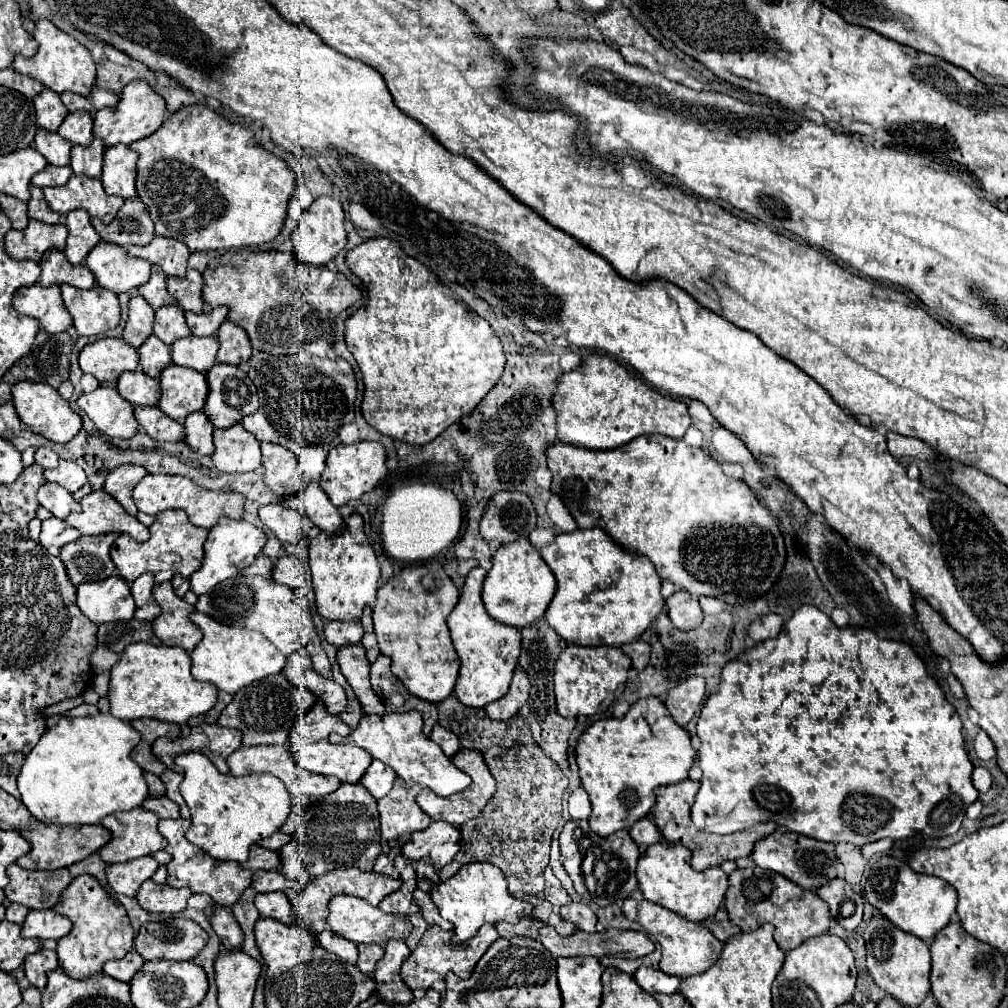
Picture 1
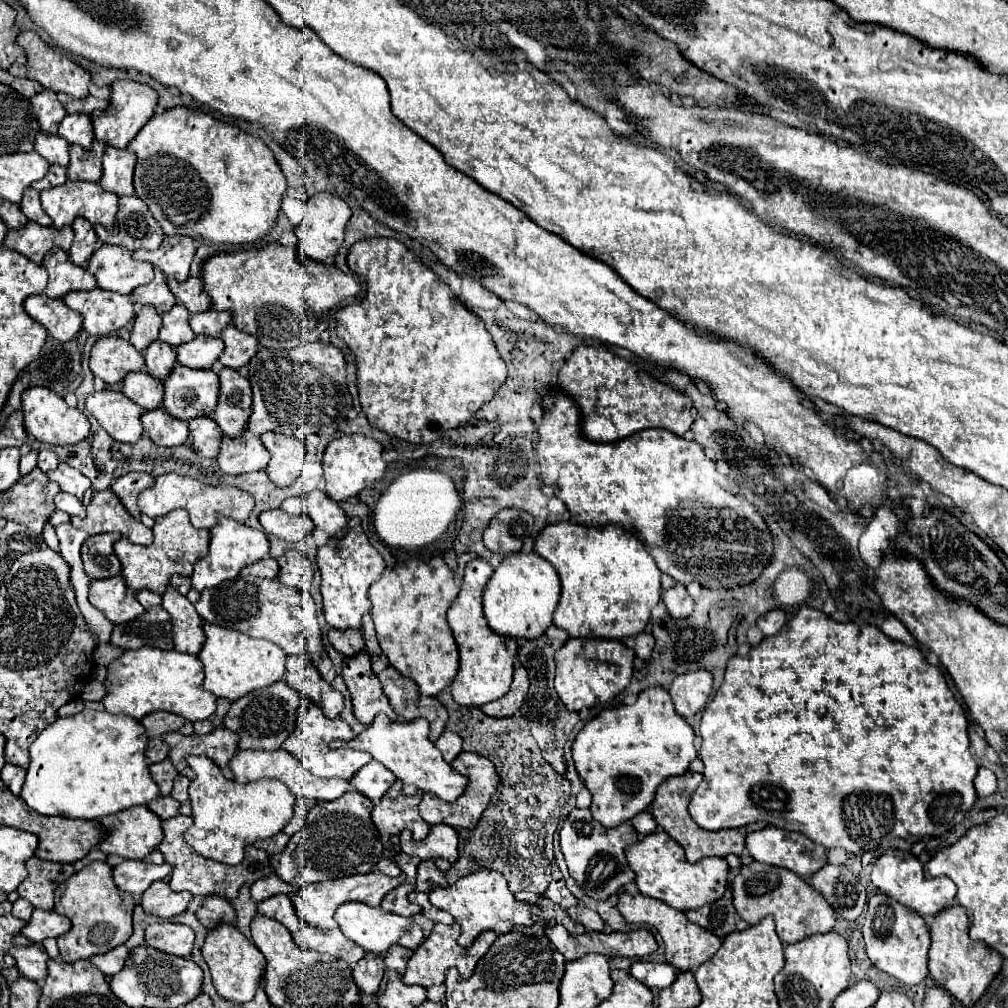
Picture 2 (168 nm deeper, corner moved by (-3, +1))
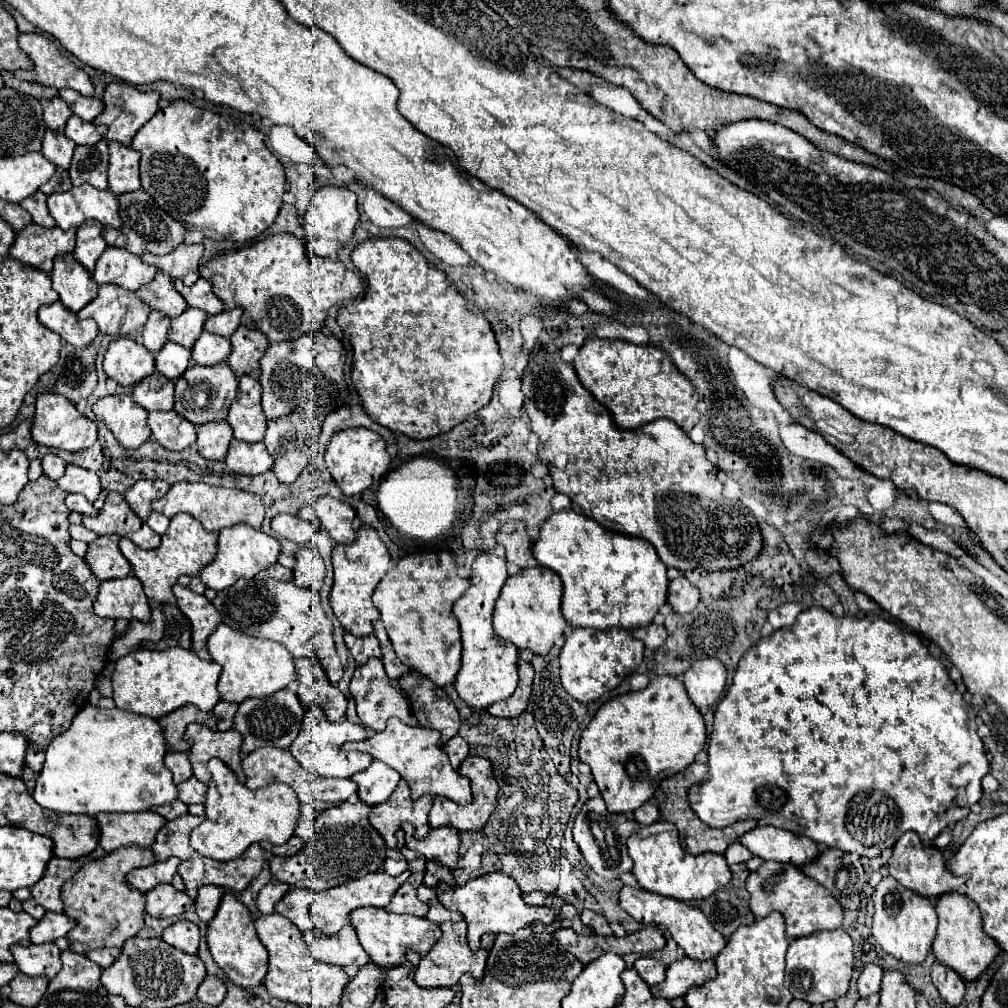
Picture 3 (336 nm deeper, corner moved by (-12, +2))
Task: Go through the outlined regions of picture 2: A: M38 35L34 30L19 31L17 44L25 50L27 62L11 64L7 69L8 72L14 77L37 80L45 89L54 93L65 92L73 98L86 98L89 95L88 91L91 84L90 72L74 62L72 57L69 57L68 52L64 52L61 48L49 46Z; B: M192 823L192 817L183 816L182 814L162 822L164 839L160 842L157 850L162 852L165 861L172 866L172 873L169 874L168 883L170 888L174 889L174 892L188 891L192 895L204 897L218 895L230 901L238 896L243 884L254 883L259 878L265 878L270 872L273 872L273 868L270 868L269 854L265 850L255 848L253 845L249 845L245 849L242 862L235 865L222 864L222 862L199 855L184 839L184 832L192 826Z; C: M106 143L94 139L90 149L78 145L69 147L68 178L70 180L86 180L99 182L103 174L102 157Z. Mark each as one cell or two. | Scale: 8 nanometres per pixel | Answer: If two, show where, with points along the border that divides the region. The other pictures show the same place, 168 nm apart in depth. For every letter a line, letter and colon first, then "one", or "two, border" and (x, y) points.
A: one
B: one
C: one

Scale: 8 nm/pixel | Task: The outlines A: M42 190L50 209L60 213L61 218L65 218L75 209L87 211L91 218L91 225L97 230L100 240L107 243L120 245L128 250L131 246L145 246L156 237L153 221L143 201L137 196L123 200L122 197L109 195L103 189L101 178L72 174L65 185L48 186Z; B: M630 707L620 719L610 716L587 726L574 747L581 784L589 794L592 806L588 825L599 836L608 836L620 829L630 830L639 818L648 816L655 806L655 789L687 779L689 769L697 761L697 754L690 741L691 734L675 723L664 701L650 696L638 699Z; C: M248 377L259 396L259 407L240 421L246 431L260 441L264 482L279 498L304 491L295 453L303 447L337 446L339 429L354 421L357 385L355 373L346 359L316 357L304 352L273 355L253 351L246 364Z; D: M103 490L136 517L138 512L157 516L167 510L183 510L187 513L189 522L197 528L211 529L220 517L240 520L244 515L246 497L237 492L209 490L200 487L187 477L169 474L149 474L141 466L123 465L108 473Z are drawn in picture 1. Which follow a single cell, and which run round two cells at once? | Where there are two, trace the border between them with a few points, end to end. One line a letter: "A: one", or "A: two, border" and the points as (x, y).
A: two, border (124, 200), (110, 222), (105, 224), (97, 217), (91, 218)
B: one
C: two, border (260, 442), (275, 442), (295, 452)
D: two, border (147, 471), (131, 492), (134, 505), (138, 511)

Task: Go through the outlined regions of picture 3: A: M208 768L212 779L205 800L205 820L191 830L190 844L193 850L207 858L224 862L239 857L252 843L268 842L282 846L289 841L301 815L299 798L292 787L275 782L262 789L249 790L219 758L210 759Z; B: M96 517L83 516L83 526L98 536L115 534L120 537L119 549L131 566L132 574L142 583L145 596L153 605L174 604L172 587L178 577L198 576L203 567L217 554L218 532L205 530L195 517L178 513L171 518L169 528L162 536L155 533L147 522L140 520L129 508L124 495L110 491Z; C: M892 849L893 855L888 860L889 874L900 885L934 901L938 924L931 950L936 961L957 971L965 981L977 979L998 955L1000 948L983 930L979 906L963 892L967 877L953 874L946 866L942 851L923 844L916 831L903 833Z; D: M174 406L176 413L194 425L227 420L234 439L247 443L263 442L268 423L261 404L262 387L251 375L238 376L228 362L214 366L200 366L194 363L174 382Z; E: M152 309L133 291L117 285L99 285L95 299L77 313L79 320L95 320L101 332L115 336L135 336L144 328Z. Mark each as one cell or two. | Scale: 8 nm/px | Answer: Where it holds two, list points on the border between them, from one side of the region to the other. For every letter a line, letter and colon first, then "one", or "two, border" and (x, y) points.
A: one
B: two, border (162, 536), (159, 544), (150, 549), (141, 548), (127, 538), (120, 538)
C: two, border (962, 891), (943, 892), (934, 901)
D: two, border (238, 378), (236, 394), (227, 409), (226, 419)
E: one

